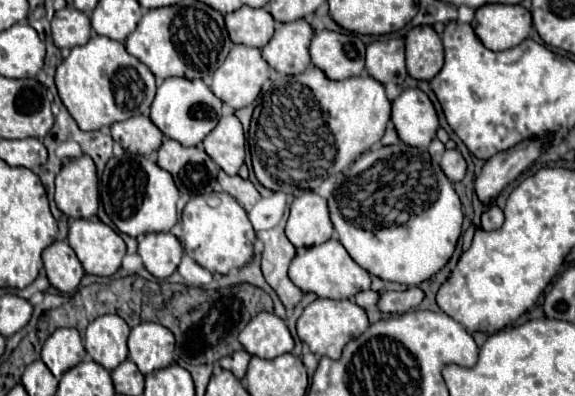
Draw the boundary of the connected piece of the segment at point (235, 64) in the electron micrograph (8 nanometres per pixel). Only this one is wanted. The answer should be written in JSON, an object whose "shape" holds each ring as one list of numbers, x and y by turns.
{"shape":[[234,45,224,63,214,71,212,93,234,109,250,105,268,81,270,65,262,59,260,49]]}

